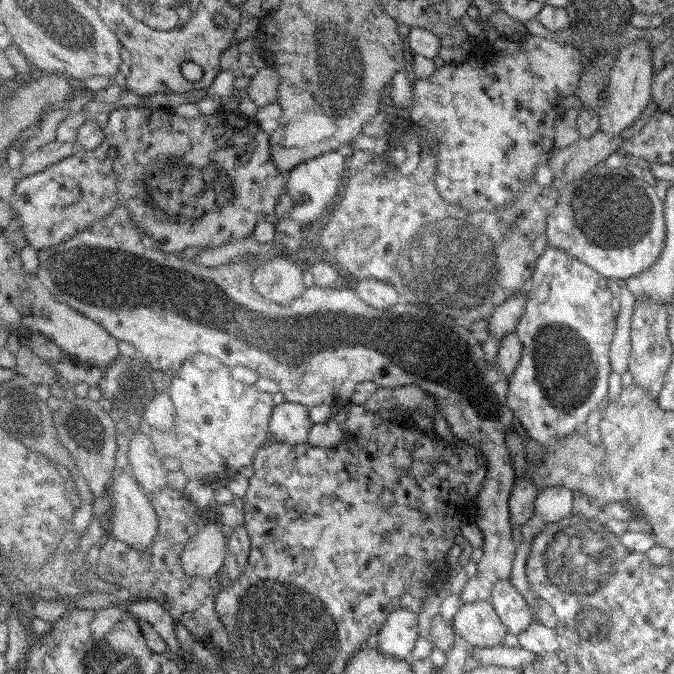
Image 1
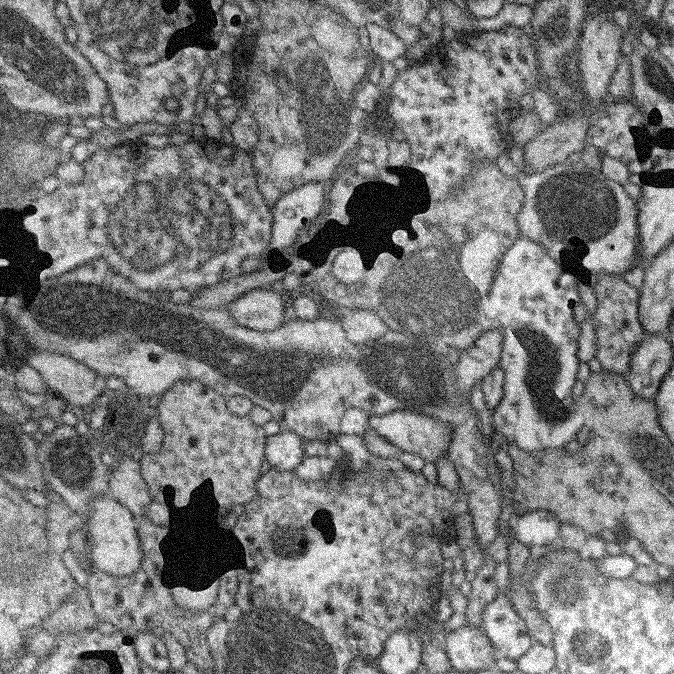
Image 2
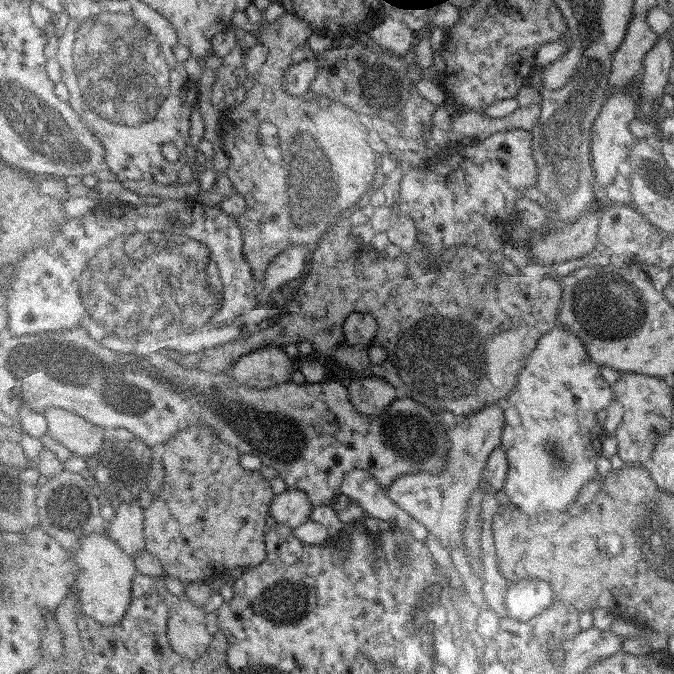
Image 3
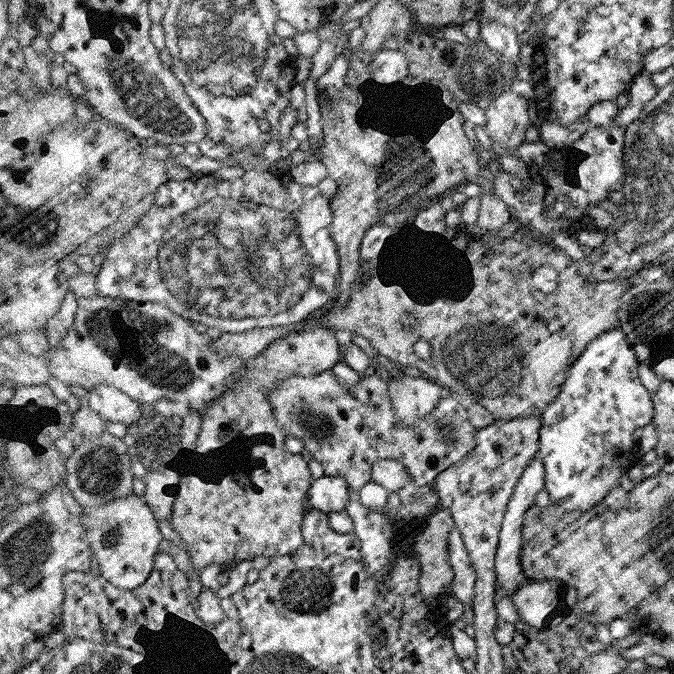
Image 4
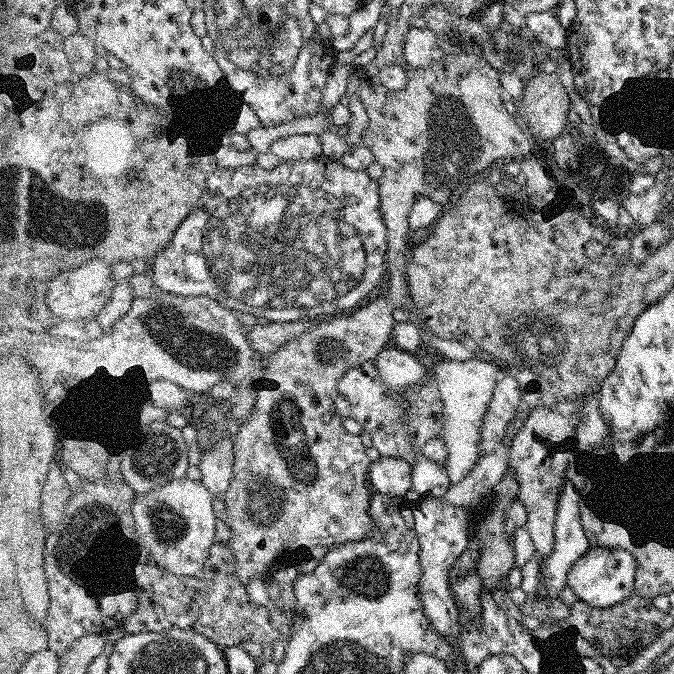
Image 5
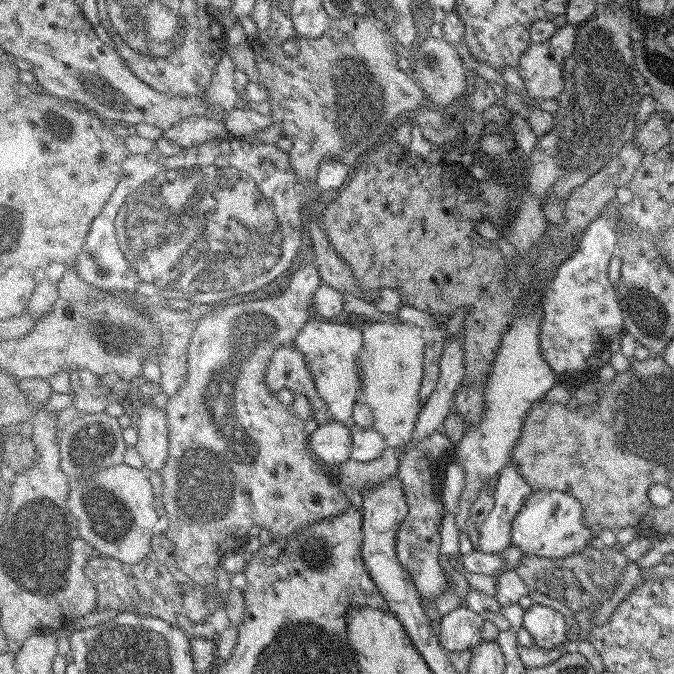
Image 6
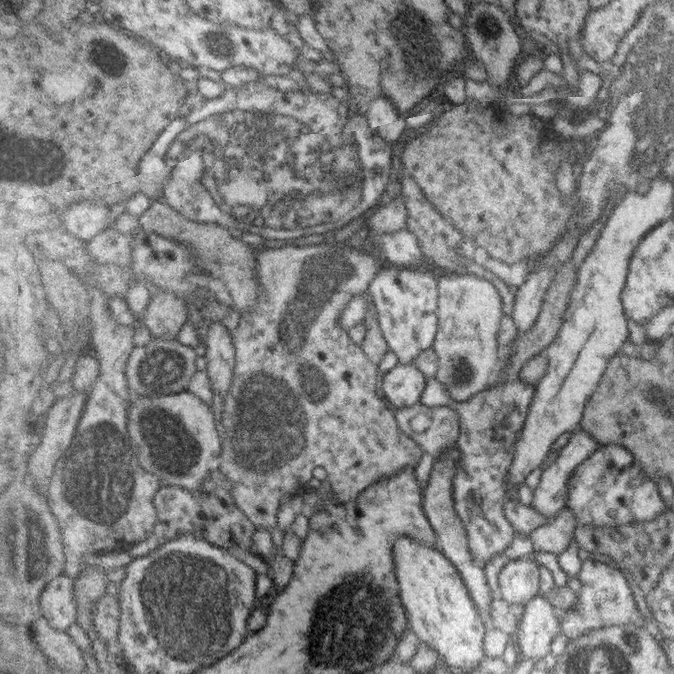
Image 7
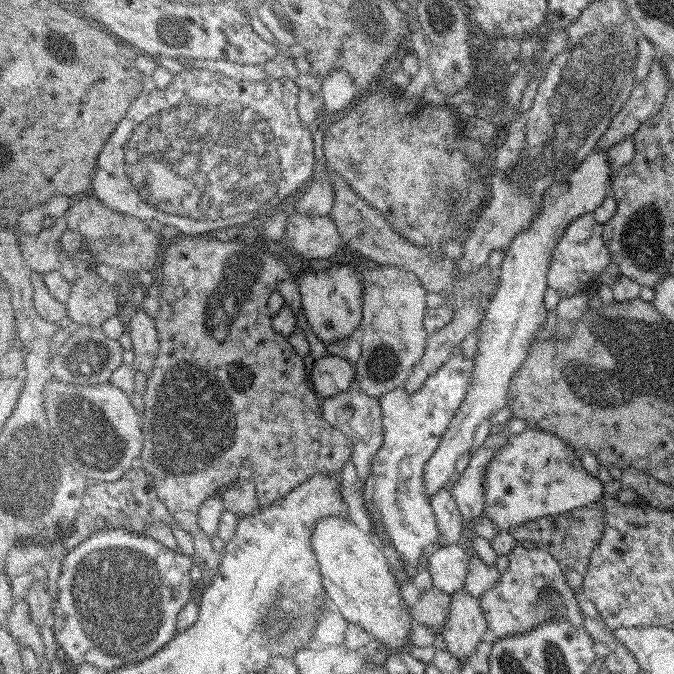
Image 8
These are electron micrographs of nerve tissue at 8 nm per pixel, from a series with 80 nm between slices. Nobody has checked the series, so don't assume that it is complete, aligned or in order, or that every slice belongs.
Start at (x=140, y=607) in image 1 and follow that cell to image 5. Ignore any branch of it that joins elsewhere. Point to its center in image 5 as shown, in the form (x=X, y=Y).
(x=243, y=667)

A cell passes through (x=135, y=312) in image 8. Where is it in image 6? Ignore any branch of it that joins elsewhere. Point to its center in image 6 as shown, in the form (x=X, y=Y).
(x=155, y=443)

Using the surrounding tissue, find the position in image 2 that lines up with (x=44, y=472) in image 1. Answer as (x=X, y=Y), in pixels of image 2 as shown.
(x=35, y=510)

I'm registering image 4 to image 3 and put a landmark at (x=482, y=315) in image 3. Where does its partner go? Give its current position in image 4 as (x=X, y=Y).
(x=531, y=318)

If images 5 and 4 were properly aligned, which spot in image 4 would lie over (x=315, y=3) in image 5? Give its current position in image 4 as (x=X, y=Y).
(x=279, y=18)

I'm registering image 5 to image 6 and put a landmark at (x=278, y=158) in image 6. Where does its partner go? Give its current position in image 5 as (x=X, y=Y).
(x=372, y=185)

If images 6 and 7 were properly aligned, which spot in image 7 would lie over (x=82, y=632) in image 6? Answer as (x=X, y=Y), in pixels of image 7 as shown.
(x=138, y=560)

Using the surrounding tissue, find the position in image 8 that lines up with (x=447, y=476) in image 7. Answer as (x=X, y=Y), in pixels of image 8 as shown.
(x=373, y=465)

